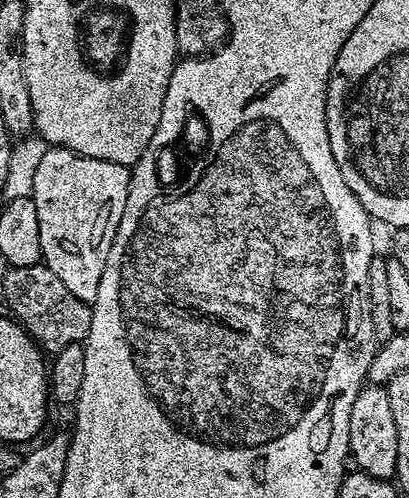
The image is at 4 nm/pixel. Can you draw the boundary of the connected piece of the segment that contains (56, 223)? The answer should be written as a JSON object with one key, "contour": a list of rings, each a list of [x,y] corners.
{"contour":[[[50,146],[39,161],[31,197],[39,213],[39,243],[45,266],[79,297],[92,304],[99,293],[103,265],[115,241],[127,205],[130,168],[95,157],[83,157],[66,147]]]}

